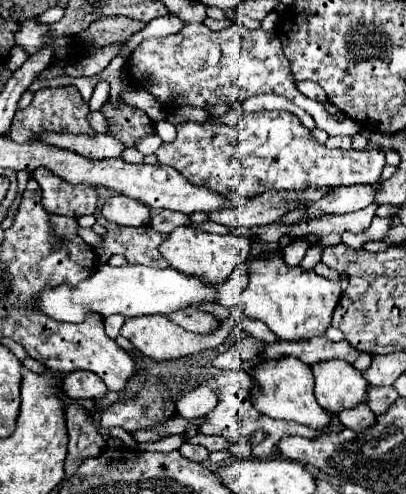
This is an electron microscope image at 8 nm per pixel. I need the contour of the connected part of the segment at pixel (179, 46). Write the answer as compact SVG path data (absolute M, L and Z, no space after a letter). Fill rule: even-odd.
M234 22L220 32L212 32L204 24L186 24L182 32L174 36L140 42L126 62L126 68L130 82L148 90L164 106L190 104L206 108L216 106L218 102L234 104L250 96L272 92L304 108L310 116L314 116L316 126L330 136L354 136L362 130L362 126L358 122L354 124L346 114L328 114L320 102L310 100L296 90L296 80L292 78L288 60L284 58L280 38L274 32L264 32L262 28L248 30Z

